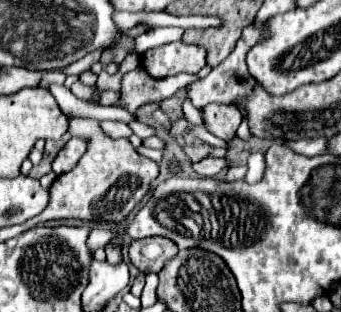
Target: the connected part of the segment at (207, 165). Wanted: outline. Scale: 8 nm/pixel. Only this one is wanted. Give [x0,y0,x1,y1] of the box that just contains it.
[193,157,229,177]

